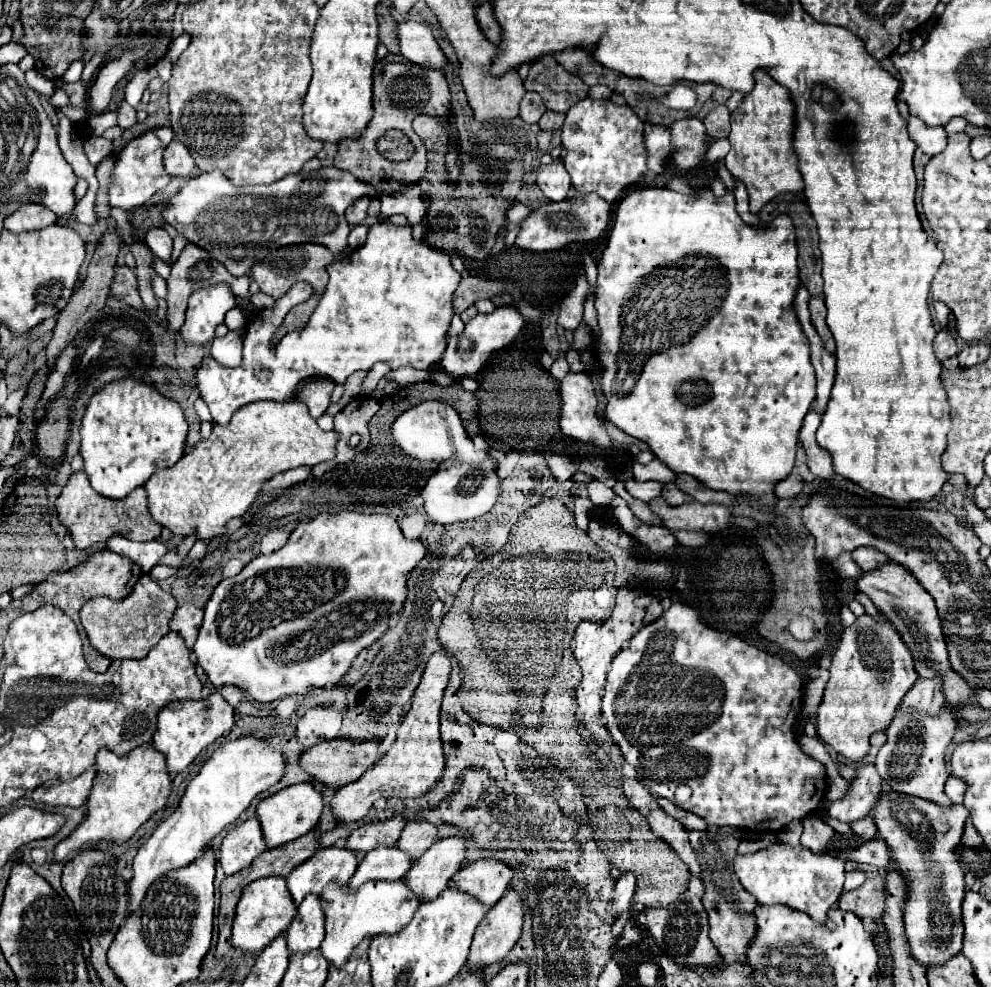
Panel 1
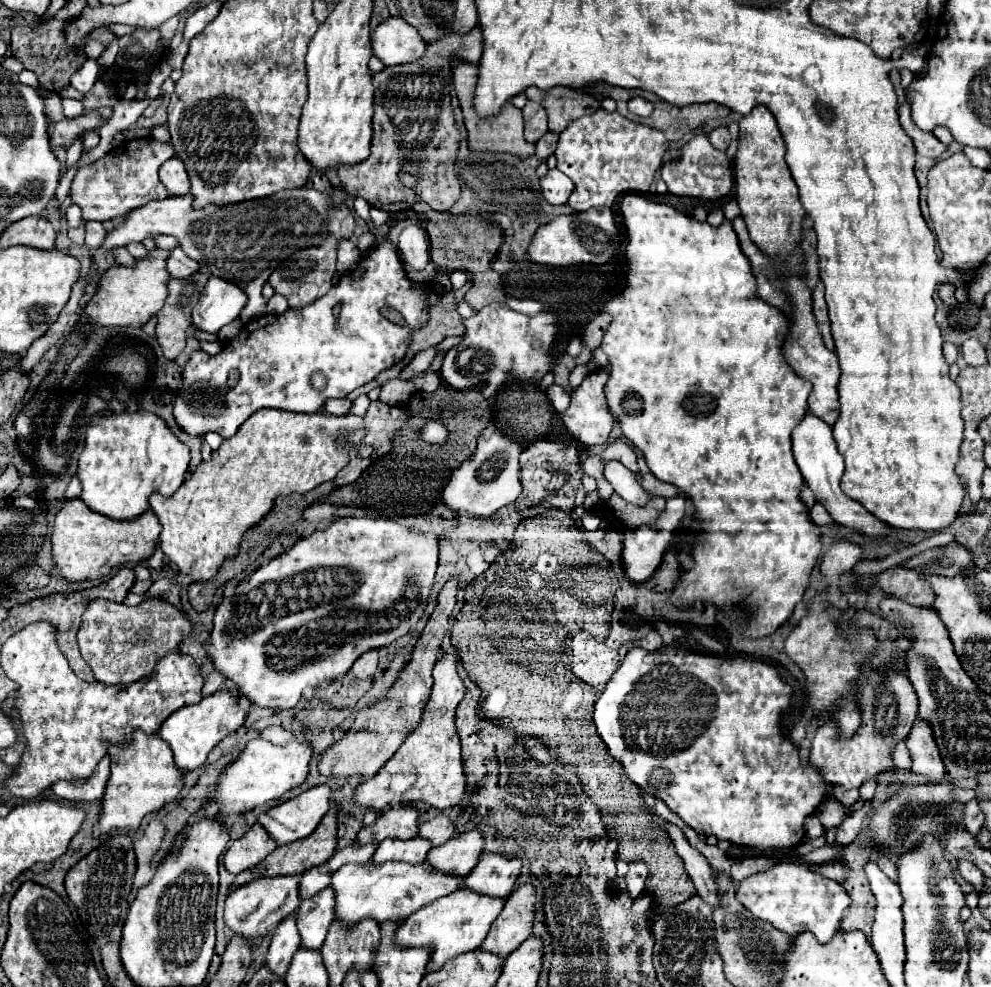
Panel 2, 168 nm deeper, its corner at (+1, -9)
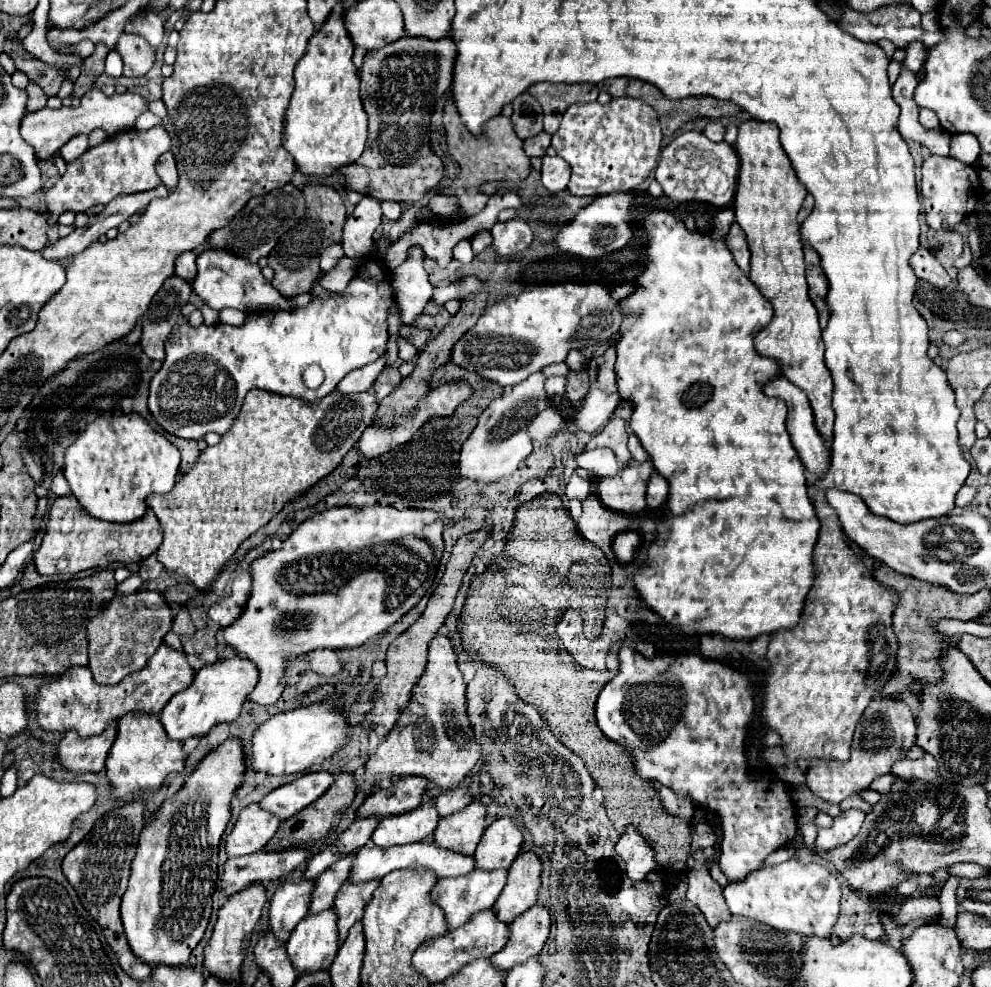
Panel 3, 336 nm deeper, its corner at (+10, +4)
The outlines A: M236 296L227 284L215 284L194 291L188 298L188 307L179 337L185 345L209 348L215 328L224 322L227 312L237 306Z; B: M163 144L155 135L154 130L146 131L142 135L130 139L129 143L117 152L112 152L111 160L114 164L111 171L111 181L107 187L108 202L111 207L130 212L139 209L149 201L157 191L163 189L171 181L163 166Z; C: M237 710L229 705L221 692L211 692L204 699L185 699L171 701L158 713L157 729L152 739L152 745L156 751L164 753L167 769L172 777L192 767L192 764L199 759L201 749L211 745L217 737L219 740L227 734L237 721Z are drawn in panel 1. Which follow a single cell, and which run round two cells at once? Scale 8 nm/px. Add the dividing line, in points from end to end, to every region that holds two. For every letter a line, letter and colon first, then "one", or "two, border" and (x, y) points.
A: one
B: one
C: one

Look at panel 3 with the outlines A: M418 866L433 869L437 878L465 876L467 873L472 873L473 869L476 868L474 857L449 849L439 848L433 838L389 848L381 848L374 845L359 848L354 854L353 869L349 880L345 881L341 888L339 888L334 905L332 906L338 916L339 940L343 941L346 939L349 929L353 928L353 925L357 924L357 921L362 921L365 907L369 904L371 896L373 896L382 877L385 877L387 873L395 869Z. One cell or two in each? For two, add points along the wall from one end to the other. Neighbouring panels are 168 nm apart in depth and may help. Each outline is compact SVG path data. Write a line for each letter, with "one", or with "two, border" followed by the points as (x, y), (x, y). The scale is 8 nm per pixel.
A: two, border (380, 879), (364, 880), (349, 880)

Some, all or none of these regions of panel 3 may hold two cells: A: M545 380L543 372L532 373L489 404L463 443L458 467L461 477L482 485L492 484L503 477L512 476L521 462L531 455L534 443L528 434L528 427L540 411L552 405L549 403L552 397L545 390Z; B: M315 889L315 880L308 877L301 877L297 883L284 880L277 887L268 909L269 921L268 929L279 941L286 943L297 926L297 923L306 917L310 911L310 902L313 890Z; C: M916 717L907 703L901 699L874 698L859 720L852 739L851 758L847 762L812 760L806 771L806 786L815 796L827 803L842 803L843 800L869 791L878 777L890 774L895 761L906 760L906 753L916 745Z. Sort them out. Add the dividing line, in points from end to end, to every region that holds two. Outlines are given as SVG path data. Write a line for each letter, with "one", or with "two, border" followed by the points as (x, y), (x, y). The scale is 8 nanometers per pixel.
A: one
B: one
C: one

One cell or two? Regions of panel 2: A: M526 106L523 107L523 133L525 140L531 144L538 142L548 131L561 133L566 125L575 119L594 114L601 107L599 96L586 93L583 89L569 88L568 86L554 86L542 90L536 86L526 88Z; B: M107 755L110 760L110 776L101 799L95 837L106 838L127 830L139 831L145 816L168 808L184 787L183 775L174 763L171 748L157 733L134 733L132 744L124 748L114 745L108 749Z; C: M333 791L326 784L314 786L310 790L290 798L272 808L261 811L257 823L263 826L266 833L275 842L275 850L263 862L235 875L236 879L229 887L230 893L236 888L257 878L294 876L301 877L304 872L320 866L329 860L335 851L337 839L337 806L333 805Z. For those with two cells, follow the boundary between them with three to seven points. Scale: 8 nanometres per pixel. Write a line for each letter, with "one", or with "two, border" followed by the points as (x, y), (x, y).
A: two, border (528, 100), (539, 103), (545, 109), (546, 125), (549, 130)
B: one
C: two, border (332, 804), (316, 828), (308, 836), (276, 847)

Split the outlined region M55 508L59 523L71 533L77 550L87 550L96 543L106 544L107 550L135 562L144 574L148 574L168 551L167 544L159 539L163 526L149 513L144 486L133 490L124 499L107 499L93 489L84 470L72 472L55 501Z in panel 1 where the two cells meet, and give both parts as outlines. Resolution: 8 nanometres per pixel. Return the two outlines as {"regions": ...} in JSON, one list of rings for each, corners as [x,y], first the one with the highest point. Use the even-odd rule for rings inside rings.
{"regions":[[[[84,470],[78,473],[72,472],[55,501],[55,508],[59,523],[71,533],[77,550],[87,550],[96,543],[106,544],[108,539],[117,535],[131,541],[153,541],[160,538],[161,529],[163,529],[163,526],[156,523],[149,513],[148,495],[144,486],[133,490],[124,499],[107,499],[93,489]]],[[[119,535],[108,539],[106,547],[107,550],[118,553],[118,555],[130,559],[131,562],[135,562],[144,574],[148,574],[152,567],[155,566],[168,551],[167,544],[160,539],[138,542],[131,541]]]]}

